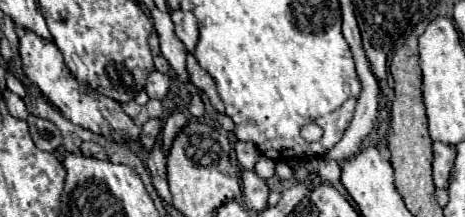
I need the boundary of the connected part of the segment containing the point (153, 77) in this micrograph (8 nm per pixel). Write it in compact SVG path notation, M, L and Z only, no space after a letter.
M153 71L145 83L145 91L151 99L163 99L169 91L169 77L159 71Z

